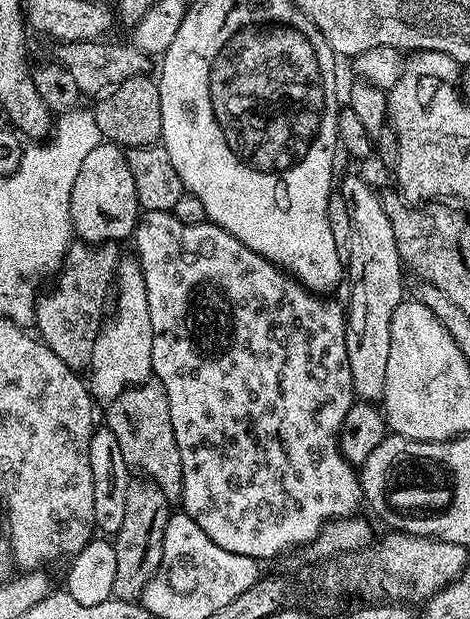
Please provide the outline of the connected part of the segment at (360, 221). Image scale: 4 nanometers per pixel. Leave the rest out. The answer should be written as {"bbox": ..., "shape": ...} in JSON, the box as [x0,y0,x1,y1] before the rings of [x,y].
{"bbox":[337,173,405,402],"shape":[[[351,173],[343,182],[338,182],[337,191],[349,207],[349,251],[345,254],[345,281],[351,284],[351,294],[345,300],[347,330],[345,331],[345,355],[349,359],[351,392],[360,401],[382,402],[385,391],[385,370],[389,363],[389,323],[393,311],[405,300],[403,273],[405,266],[397,251],[397,239],[393,239],[393,225],[385,215],[383,198],[363,177]]]}

